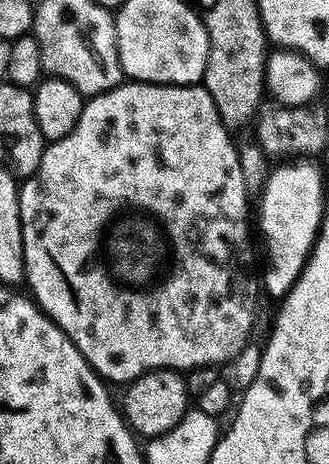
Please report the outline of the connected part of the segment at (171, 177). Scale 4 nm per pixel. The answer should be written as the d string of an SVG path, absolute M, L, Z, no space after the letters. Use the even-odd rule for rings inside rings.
M129 80L108 93L89 96L74 131L51 142L44 150L34 180L25 180L19 186L27 288L32 288L30 293L36 304L71 339L92 370L105 382L127 383L151 369L189 371L200 366L220 367L223 361L232 361L243 351L256 321L256 292L261 292L262 285L258 280L258 269L256 273L256 257L252 254L252 237L248 234L250 198L246 183L242 183L240 151L232 137L203 84L151 85L148 81Z

